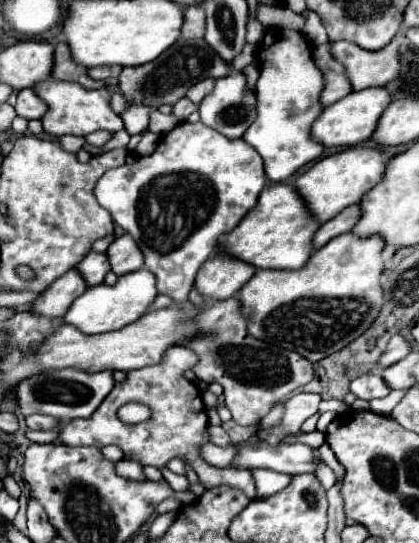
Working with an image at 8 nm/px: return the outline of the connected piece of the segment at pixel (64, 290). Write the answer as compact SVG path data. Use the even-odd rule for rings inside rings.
M71 268L67 274L57 278L43 294L33 302L33 312L47 318L61 318L71 302L87 290L87 282L83 282L83 276L79 270Z

